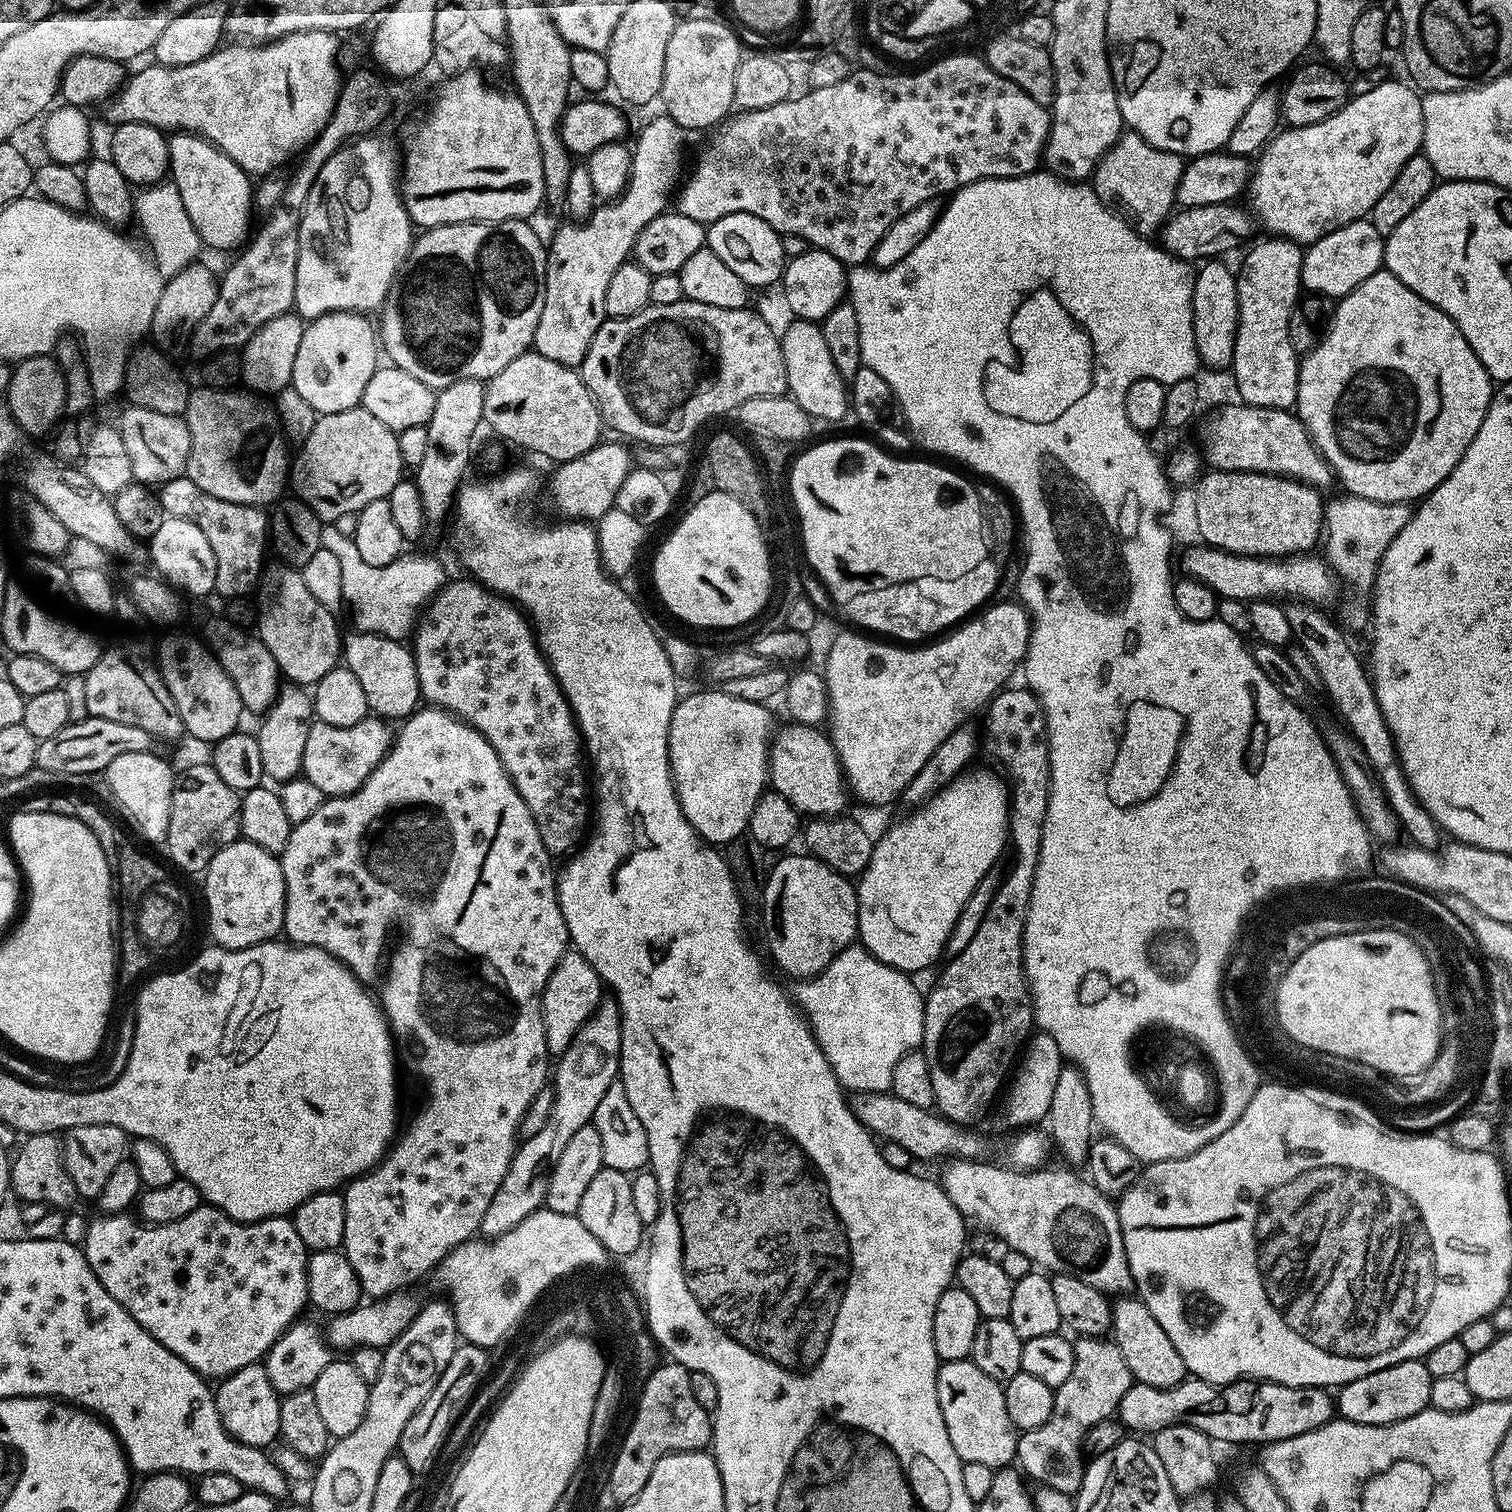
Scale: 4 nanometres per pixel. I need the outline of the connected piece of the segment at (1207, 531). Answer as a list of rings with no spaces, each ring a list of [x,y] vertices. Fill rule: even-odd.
[[[1208,470],[1195,481],[1196,488],[1196,528],[1200,531],[1200,536],[1205,545],[1214,548],[1223,548],[1225,552],[1234,552],[1242,556],[1258,556],[1261,558],[1283,558],[1297,554],[1308,554],[1322,536],[1322,529],[1325,527],[1324,509],[1325,501],[1320,501],[1321,493],[1313,488],[1311,484],[1304,484],[1301,480],[1289,480],[1287,476],[1271,476],[1265,472],[1217,472]]]

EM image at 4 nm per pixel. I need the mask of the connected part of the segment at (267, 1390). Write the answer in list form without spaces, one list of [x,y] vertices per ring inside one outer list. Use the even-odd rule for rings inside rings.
[[[263,1363],[242,1366],[242,1370],[233,1372],[219,1381],[220,1389],[214,1395],[218,1414],[226,1429],[234,1439],[246,1446],[267,1449],[268,1444],[275,1445],[280,1436],[280,1393],[270,1386],[270,1374],[266,1374]]]

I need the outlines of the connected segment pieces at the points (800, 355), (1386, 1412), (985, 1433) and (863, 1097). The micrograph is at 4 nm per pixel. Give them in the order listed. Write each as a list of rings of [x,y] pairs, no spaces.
[[[799,318],[791,321],[789,326],[780,336],[780,349],[782,358],[786,362],[786,382],[788,383],[787,395],[806,410],[806,414],[811,416],[813,421],[820,420],[840,420],[850,412],[850,388],[844,378],[839,374],[838,369],[834,366],[833,356],[830,354],[829,347],[823,338],[823,330],[819,323],[811,320],[802,320]]]
[[[1423,1359],[1398,1362],[1394,1366],[1386,1366],[1386,1370],[1374,1370],[1374,1374],[1366,1374],[1366,1378],[1354,1378],[1354,1382],[1341,1384],[1334,1396],[1334,1408],[1339,1419],[1366,1426],[1386,1426],[1394,1422],[1402,1422],[1406,1418],[1414,1418],[1429,1407],[1432,1377]]]
[[[971,1358],[966,1360],[945,1360],[936,1375],[938,1390],[938,1406],[942,1410],[942,1422],[946,1422],[946,1434],[950,1434],[950,1442],[961,1462],[982,1462],[982,1466],[990,1466],[994,1470],[1009,1467],[1016,1460],[1016,1442],[1018,1430],[1010,1422],[1010,1414],[1006,1414],[1006,1398],[1001,1381],[990,1378],[990,1374],[982,1374],[978,1366],[974,1366]]]
[[[858,1092],[851,1097],[850,1107],[855,1116],[863,1122],[875,1137],[901,1145],[912,1155],[913,1161],[959,1158],[962,1160],[983,1160],[989,1154],[988,1140],[971,1127],[956,1124],[935,1111],[902,1102],[902,1098],[886,1092]]]

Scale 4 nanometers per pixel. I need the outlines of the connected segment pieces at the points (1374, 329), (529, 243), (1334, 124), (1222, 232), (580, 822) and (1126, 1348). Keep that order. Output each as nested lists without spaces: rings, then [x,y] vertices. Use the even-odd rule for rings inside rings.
[[[1381,270],[1370,274],[1366,282],[1362,282],[1350,294],[1346,294],[1336,305],[1332,323],[1324,333],[1324,339],[1300,360],[1300,377],[1298,378],[1298,394],[1294,405],[1295,415],[1299,416],[1304,429],[1312,435],[1324,461],[1332,468],[1333,477],[1338,481],[1345,493],[1358,498],[1370,498],[1374,502],[1390,502],[1391,504],[1408,504],[1419,501],[1433,492],[1437,486],[1452,473],[1454,466],[1466,454],[1466,446],[1474,442],[1474,434],[1478,434],[1478,426],[1482,426],[1482,418],[1486,418],[1486,410],[1494,395],[1494,381],[1482,362],[1470,350],[1466,338],[1458,330],[1458,326],[1446,313],[1426,302],[1414,290],[1406,287],[1393,272]]]
[[[497,220],[447,224],[425,228],[413,239],[412,249],[396,273],[384,306],[378,313],[378,340],[382,352],[396,367],[426,382],[433,390],[463,380],[489,381],[498,370],[533,347],[534,330],[542,318],[546,294],[545,241],[528,220]]]
[[[1395,78],[1386,79],[1374,90],[1366,90],[1366,94],[1353,95],[1348,103],[1342,106],[1342,110],[1330,114],[1330,118],[1322,118],[1322,122],[1314,122],[1310,126],[1298,126],[1297,128],[1285,127],[1283,130],[1277,131],[1267,146],[1255,157],[1252,178],[1248,181],[1246,189],[1247,207],[1250,209],[1251,215],[1258,221],[1259,227],[1261,224],[1268,231],[1265,233],[1271,234],[1273,237],[1292,240],[1295,244],[1307,246],[1350,222],[1365,219],[1378,202],[1378,198],[1382,198],[1382,194],[1386,194],[1386,190],[1390,190],[1390,182],[1394,182],[1394,178],[1398,178],[1398,170],[1402,170],[1402,166],[1406,166],[1406,162],[1410,162],[1410,158],[1417,155],[1422,148],[1421,93],[1411,83],[1408,84],[1403,84],[1402,81],[1395,80]]]
[[[1233,202],[1173,211],[1158,233],[1158,240],[1161,240],[1159,243],[1169,257],[1185,262],[1192,262],[1191,260],[1204,262],[1209,258],[1223,257],[1223,252],[1228,252],[1239,244],[1247,245],[1253,239],[1251,238],[1252,224],[1254,228],[1253,217],[1247,207],[1239,208],[1238,205],[1239,203]]]
[[[471,578],[463,579],[454,582],[452,580],[444,584],[427,603],[415,625],[414,635],[410,640],[410,649],[416,660],[421,697],[429,705],[444,708],[447,712],[457,716],[459,720],[465,720],[471,728],[478,730],[478,734],[482,734],[482,738],[486,738],[486,742],[490,742],[490,746],[494,746],[494,754],[498,754],[513,786],[518,790],[518,794],[522,794],[522,802],[526,802],[526,806],[530,806],[530,814],[534,814],[534,822],[538,826],[538,834],[542,838],[542,846],[546,846],[546,850],[553,857],[559,858],[563,852],[571,853],[585,839],[584,827],[590,824],[590,780],[586,775],[586,753],[582,747],[580,730],[576,727],[576,718],[572,714],[572,707],[568,705],[568,699],[560,689],[560,684],[554,678],[548,660],[540,651],[540,646],[536,642],[536,634],[532,631],[528,617],[511,600],[505,600],[498,593],[492,592]]]
[[[1124,1294],[1117,1300],[1120,1301],[1111,1305],[1110,1336],[1118,1350],[1122,1350],[1122,1358],[1126,1358],[1126,1366],[1130,1366],[1133,1381],[1155,1388],[1173,1388],[1181,1384],[1189,1375],[1188,1367],[1182,1362],[1182,1354],[1174,1350],[1174,1342],[1166,1338],[1166,1330],[1158,1326],[1158,1318],[1154,1318],[1154,1314],[1150,1314],[1150,1310],[1135,1295]]]

